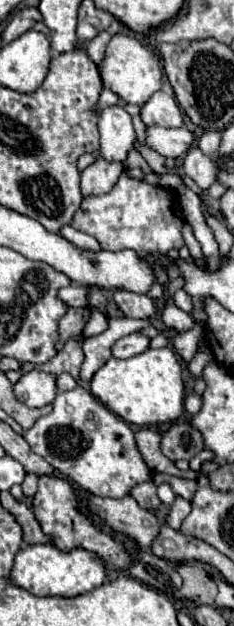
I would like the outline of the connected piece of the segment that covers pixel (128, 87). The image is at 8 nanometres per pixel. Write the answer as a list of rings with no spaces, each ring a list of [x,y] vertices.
[[[124,34],[114,35],[106,47],[106,55],[98,65],[98,69],[104,87],[120,95],[126,103],[144,105],[152,97],[152,93],[160,89],[162,69],[158,57],[134,37],[126,37]]]

